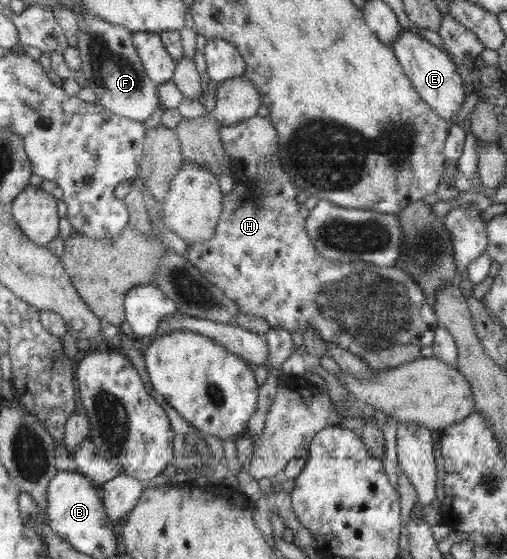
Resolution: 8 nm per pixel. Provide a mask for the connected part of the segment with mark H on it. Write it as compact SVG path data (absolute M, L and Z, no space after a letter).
M256 116L250 118L248 121L242 122L237 125L227 126L220 125L220 135L223 146L230 156L230 172L229 175L233 178L233 189L232 191L224 196L224 212L221 215L219 225L216 226L216 233L212 240L205 242L192 242L187 244L187 257L200 271L204 274L211 283L221 288L225 295L233 299L239 307L241 307L241 313L245 315L252 315L254 317L262 317L267 321L271 328L281 327L289 332L299 332L301 330L303 334L309 327L313 327L315 331L319 331L319 335L329 344L335 342L335 345L347 350L351 355L355 357L361 357L361 355L367 353L367 351L375 351L376 349L385 349L393 347L395 345L414 345L420 347L430 346L433 340L433 331L436 328L436 317L432 312L432 308L427 305L423 292L413 279L399 267L380 267L375 266L365 261L357 262L341 262L332 261L326 259L324 255L317 250L315 243L309 236L306 221L310 210L302 204L301 198L297 198L299 190L294 180L289 176L288 171L285 170L284 162L280 155L280 138L278 130L273 124L272 119L267 116Z

